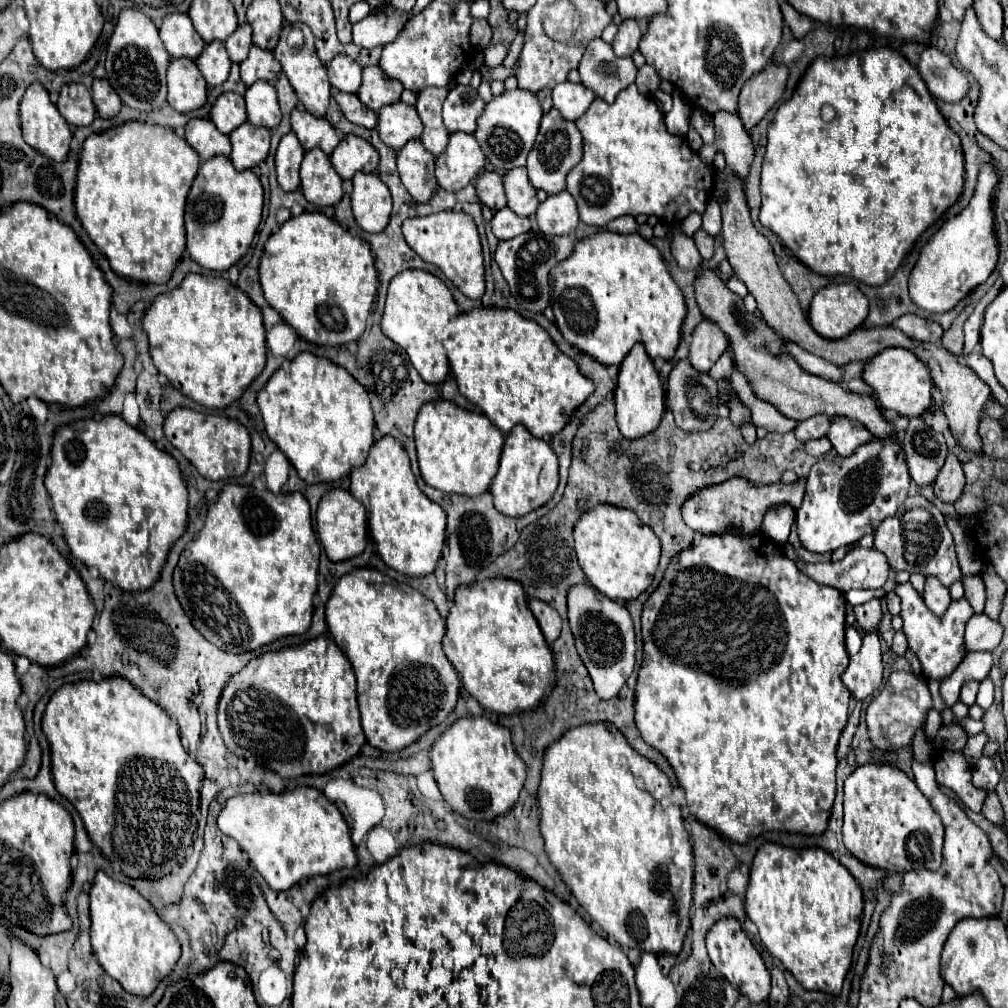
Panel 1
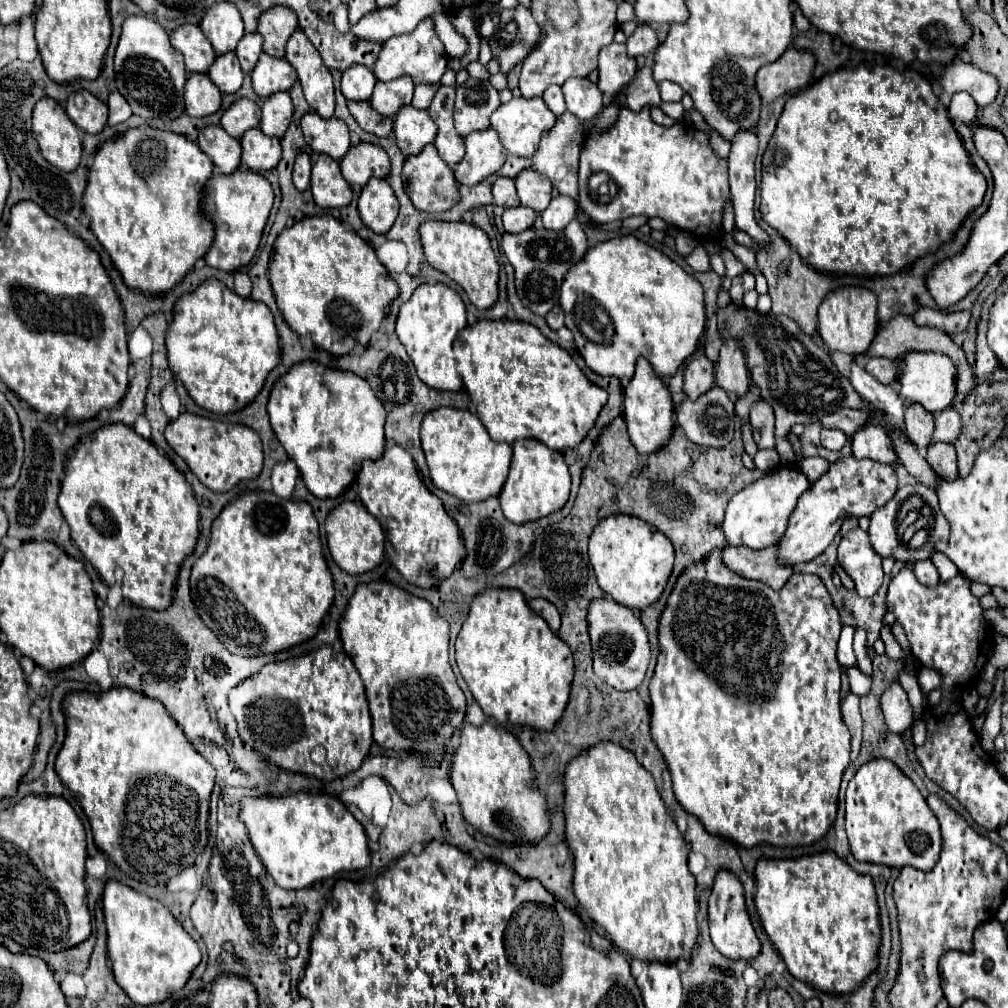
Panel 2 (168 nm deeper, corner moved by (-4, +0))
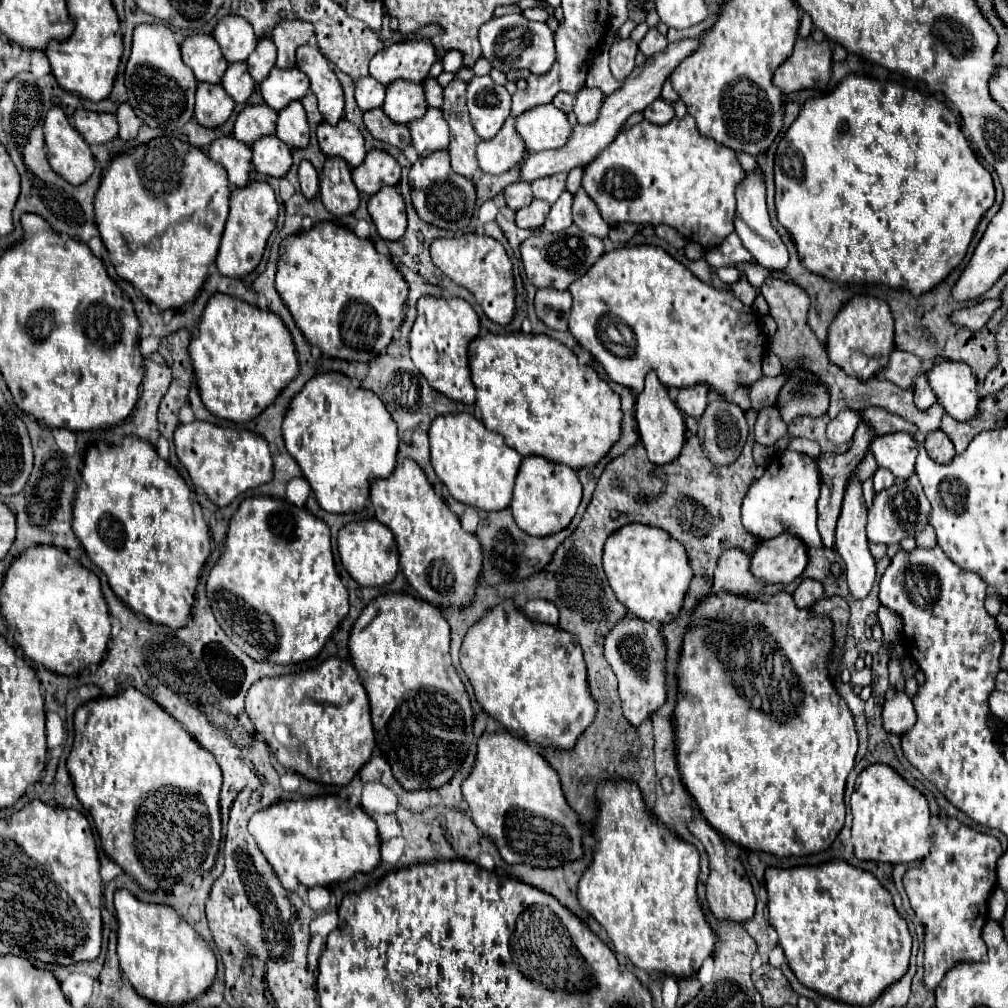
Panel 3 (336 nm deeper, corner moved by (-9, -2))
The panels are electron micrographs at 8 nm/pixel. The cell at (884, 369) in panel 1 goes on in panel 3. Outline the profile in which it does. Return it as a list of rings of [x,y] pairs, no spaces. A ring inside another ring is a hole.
[[[944,360],[928,372],[928,382],[938,396],[938,404],[960,422],[972,420],[978,414],[976,376],[964,362]]]

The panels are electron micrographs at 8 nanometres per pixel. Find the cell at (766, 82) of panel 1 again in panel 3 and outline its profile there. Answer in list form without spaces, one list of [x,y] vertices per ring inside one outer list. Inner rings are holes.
[[[812,36],[796,38],[794,52],[790,58],[776,70],[774,84],[782,88],[784,94],[806,90],[806,88],[824,88],[832,76],[832,48],[828,40],[814,40]]]

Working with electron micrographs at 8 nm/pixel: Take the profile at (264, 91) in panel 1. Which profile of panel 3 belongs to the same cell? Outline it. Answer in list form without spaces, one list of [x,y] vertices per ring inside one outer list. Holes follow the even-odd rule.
[[[292,102],[288,108],[278,112],[276,138],[280,138],[292,150],[308,146],[308,142],[310,142],[310,128],[308,128],[304,106],[300,102]]]

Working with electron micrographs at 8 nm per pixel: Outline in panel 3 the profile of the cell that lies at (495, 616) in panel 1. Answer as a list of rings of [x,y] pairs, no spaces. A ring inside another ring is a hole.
[[[504,600],[502,604],[494,606],[478,624],[468,630],[460,650],[460,664],[484,712],[500,722],[508,732],[520,736],[526,742],[538,744],[542,748],[570,750],[578,736],[596,718],[596,702],[588,690],[586,662],[576,638],[558,626],[530,622],[512,604],[512,600]]]

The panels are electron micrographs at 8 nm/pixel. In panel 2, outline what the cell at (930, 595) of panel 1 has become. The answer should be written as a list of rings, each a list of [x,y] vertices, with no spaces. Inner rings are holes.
[[[931,560],[915,562],[915,564],[913,564],[913,572],[915,572],[917,580],[919,580],[923,586],[937,588],[937,584],[941,582],[941,578],[939,578],[939,572],[937,572],[937,568],[933,566],[933,562],[931,562]]]

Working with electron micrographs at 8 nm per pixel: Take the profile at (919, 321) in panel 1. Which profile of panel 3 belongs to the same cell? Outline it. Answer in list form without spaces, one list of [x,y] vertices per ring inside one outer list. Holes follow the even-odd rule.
[[[996,298],[996,300],[984,300],[970,308],[962,308],[952,314],[952,322],[958,326],[964,326],[968,330],[980,330],[992,318],[994,310],[1000,308],[1000,304],[1002,304],[1002,300]]]

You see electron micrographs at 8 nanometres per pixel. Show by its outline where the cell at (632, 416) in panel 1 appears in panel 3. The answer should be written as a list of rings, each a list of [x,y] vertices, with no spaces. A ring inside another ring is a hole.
[[[652,372],[646,376],[646,386],[638,394],[638,400],[636,400],[636,422],[638,420],[640,420],[640,438],[648,452],[650,462],[656,466],[674,462],[676,456],[680,456],[684,440],[686,440],[684,416],[678,410],[678,406],[668,398],[668,390],[660,384],[656,374],[652,374]]]

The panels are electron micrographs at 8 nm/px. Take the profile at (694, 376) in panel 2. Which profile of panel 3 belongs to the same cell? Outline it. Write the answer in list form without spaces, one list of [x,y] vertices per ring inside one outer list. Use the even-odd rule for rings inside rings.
[[[690,386],[690,388],[682,388],[678,392],[678,398],[676,398],[676,404],[678,408],[692,416],[692,418],[700,418],[700,414],[704,414],[704,408],[706,408],[706,396],[708,396],[708,388],[706,386]]]

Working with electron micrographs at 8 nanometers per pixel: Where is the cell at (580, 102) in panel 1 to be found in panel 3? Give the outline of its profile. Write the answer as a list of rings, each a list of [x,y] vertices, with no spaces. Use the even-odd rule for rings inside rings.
[[[582,88],[576,94],[576,102],[574,102],[574,114],[578,118],[578,124],[594,122],[598,118],[602,100],[604,100],[604,96],[598,88]]]

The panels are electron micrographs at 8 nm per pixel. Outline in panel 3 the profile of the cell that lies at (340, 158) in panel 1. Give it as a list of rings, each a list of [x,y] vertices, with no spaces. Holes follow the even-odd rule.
[[[384,150],[368,152],[366,160],[352,170],[352,180],[360,192],[376,194],[382,186],[396,186],[400,164]]]

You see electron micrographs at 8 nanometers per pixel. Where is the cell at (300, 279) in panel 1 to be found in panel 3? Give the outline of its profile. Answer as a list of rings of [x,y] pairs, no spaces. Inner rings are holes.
[[[320,222],[316,224],[312,230],[308,232],[300,232],[296,236],[288,236],[282,244],[282,258],[278,260],[278,272],[276,272],[276,290],[280,294],[280,298],[284,300],[284,304],[288,306],[290,314],[294,316],[294,322],[296,326],[300,328],[300,332],[304,334],[304,338],[312,344],[312,346],[318,346],[322,354],[330,356],[330,358],[340,358],[340,360],[348,360],[348,362],[370,362],[374,356],[382,354],[382,350],[386,350],[386,346],[392,342],[392,336],[394,332],[402,326],[404,318],[406,318],[406,312],[404,312],[404,306],[406,306],[406,298],[408,298],[408,282],[404,280],[404,276],[398,272],[398,268],[394,266],[392,258],[378,252],[376,246],[370,242],[370,240],[362,240],[358,238],[352,230],[344,228],[344,226],[338,226],[334,222]]]

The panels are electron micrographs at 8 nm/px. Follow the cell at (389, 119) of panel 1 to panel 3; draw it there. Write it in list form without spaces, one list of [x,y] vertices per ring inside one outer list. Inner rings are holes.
[[[428,108],[424,118],[410,124],[412,132],[412,146],[418,150],[420,156],[428,156],[436,150],[448,148],[450,132],[448,122],[442,116],[440,108]]]

